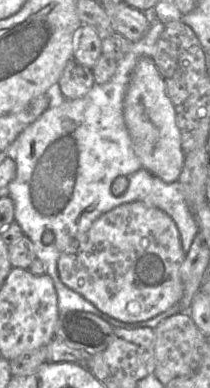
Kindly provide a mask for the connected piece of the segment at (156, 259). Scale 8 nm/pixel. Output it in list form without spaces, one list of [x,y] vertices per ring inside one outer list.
[[[141,201],[121,204],[96,219],[87,240],[75,252],[62,252],[57,269],[61,281],[82,295],[102,313],[124,323],[149,320],[177,304],[183,296],[180,268],[186,253],[182,250],[178,229],[164,211]]]

